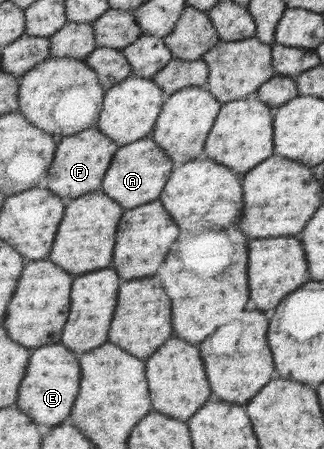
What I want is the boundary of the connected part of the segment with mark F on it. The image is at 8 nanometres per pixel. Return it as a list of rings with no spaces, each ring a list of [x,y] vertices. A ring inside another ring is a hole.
[[[98,126],[58,140],[53,164],[46,172],[47,188],[64,200],[71,201],[94,191],[101,191],[103,180],[119,146]]]

